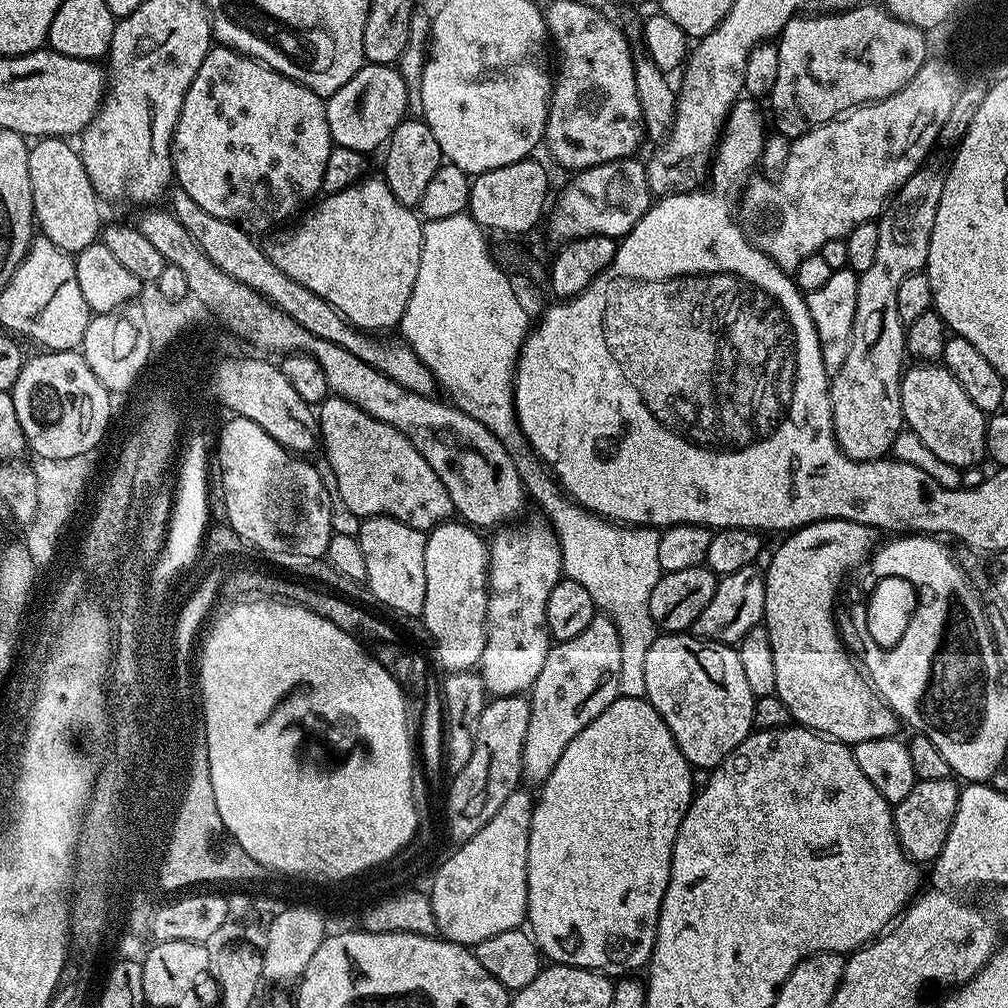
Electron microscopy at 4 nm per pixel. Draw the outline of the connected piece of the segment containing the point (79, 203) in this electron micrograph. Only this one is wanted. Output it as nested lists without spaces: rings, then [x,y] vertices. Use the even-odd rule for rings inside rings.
[[[64,138],[37,139],[28,150],[28,169],[32,214],[39,231],[63,252],[75,254],[97,243],[102,232],[102,201],[90,182],[90,174],[86,174],[79,151],[68,144],[71,143]]]

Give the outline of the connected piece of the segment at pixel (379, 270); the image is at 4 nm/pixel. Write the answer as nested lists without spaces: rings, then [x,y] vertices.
[[[376,178],[376,180],[368,179],[361,179],[353,184],[352,187],[341,192],[325,195],[315,205],[317,208],[301,222],[300,228],[294,229],[285,240],[276,240],[272,245],[267,245],[266,251],[268,259],[274,262],[274,266],[278,266],[278,270],[282,270],[282,274],[286,274],[286,278],[294,278],[294,282],[306,286],[306,290],[314,290],[314,294],[318,294],[318,298],[325,300],[331,308],[336,309],[355,328],[361,330],[376,330],[372,328],[395,329],[399,325],[400,319],[404,317],[404,311],[410,302],[410,294],[414,290],[414,282],[418,278],[418,266],[420,265],[422,246],[424,245],[424,224],[421,217],[409,205],[398,202],[398,198],[394,198],[390,186],[383,178]]]

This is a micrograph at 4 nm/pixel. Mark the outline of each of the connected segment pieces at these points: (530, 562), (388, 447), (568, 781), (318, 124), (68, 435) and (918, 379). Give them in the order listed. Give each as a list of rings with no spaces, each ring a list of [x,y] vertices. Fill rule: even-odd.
[[[547,519],[528,520],[525,524],[509,523],[501,527],[488,550],[488,637],[482,650],[478,671],[484,679],[484,687],[493,697],[519,696],[527,693],[535,684],[538,673],[546,662],[550,647],[546,602],[550,590],[562,579],[560,540]]]
[[[335,394],[329,395],[328,399],[322,401],[318,405],[318,436],[322,441],[322,448],[324,444],[324,452],[328,455],[328,464],[332,467],[332,476],[336,479],[336,488],[334,484],[334,492],[340,500],[359,518],[367,518],[370,516],[389,516],[398,522],[402,522],[406,526],[414,526],[419,532],[425,534],[432,531],[433,528],[438,527],[439,524],[451,521],[454,516],[454,509],[450,502],[450,494],[446,490],[446,486],[442,486],[442,482],[438,478],[438,474],[434,474],[434,470],[430,470],[430,462],[426,462],[426,458],[422,458],[422,454],[418,454],[418,450],[412,445],[411,440],[407,440],[405,436],[400,433],[394,426],[390,426],[386,422],[382,422],[378,418],[374,418],[370,414],[366,414],[357,406],[357,404],[350,403],[349,400],[344,400],[342,397]]]
[[[617,696],[582,734],[562,750],[562,758],[558,758],[558,766],[546,778],[538,792],[538,799],[532,809],[530,822],[530,846],[528,847],[528,915],[527,923],[532,923],[530,935],[536,941],[536,947],[549,961],[558,964],[569,964],[575,968],[591,968],[605,974],[632,974],[635,968],[643,969],[652,958],[658,918],[662,898],[666,894],[666,886],[670,882],[670,862],[674,850],[674,838],[678,834],[678,826],[682,826],[682,818],[692,805],[694,789],[692,786],[692,765],[680,753],[662,714],[654,710],[654,706],[644,696],[630,698]]]
[[[209,48],[176,123],[172,149],[175,183],[206,214],[228,220],[249,234],[266,231],[271,224],[298,211],[307,200],[315,201],[321,195],[326,158],[330,158],[334,147],[324,105],[317,92],[267,68],[259,60],[252,60],[233,48]]]
[[[79,351],[39,353],[41,356],[29,355],[24,361],[22,370],[12,387],[12,408],[16,411],[18,422],[24,431],[27,447],[36,451],[42,459],[72,459],[78,456],[87,457],[100,444],[104,431],[108,428],[108,419],[114,416],[110,408],[108,389],[94,378],[94,370],[84,360]]]
[[[916,362],[911,368],[907,367],[900,379],[900,401],[902,402],[905,425],[909,431],[918,434],[922,442],[942,462],[952,465],[961,470],[970,467],[977,467],[987,455],[985,450],[985,426],[987,415],[978,409],[978,406],[966,395],[958,380],[950,374],[947,367],[938,362]]]

